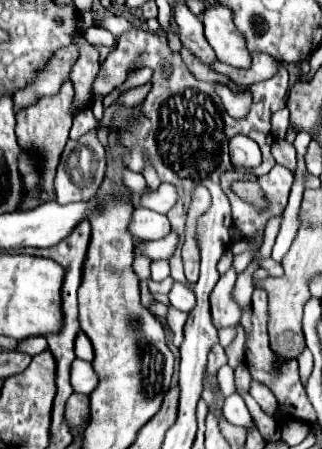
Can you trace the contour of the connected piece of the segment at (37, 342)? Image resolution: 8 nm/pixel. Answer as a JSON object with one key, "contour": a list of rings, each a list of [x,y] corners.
{"contour":[[[31,337],[27,341],[21,341],[19,347],[17,347],[17,351],[29,353],[29,355],[37,355],[37,353],[41,353],[45,349],[47,349],[47,339],[45,337]]]}

